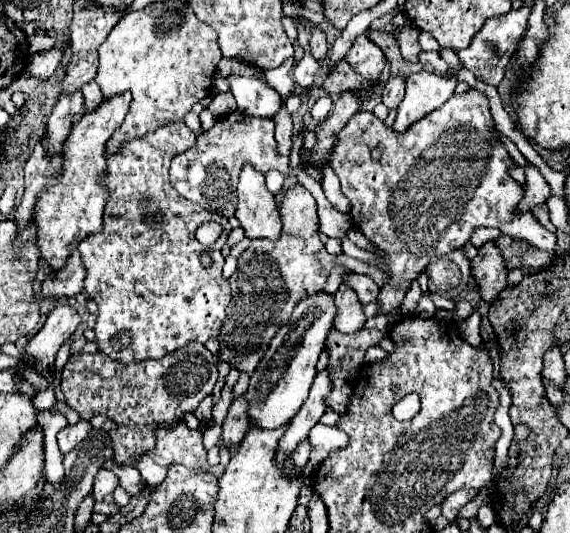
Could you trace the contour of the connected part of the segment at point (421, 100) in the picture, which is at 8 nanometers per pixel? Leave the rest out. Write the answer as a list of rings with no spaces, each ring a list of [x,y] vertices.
[[[421,71],[407,77],[407,93],[401,105],[397,107],[393,129],[397,133],[403,133],[427,113],[439,109],[453,95],[455,85],[457,73],[451,73],[449,77],[439,77],[435,73]]]

